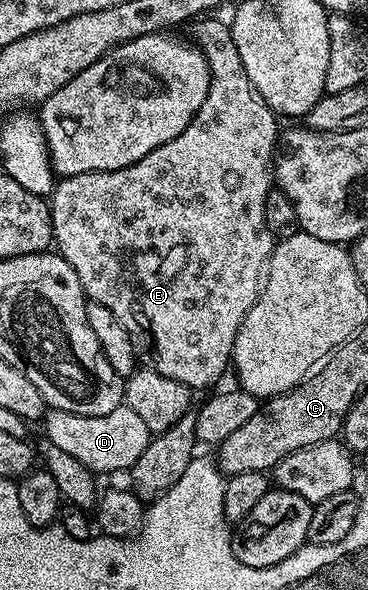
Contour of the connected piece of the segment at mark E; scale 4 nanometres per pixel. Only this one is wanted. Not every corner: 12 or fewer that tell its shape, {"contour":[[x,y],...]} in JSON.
{"contour":[[215,18],[201,110],[60,179],[59,255],[150,367],[232,363],[277,239],[277,113]]}

